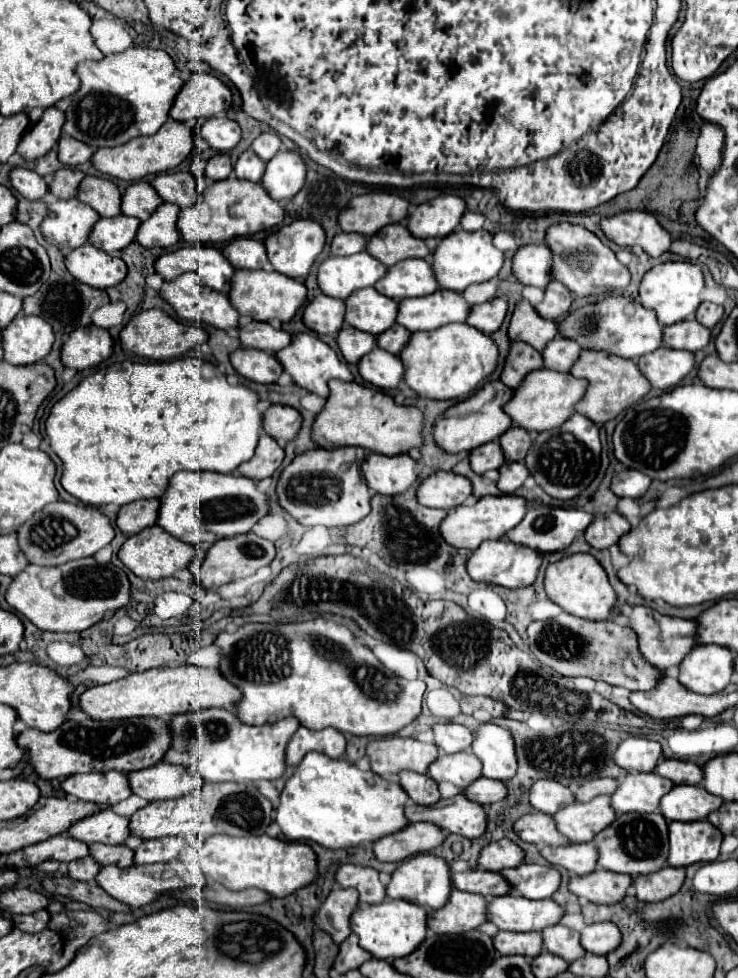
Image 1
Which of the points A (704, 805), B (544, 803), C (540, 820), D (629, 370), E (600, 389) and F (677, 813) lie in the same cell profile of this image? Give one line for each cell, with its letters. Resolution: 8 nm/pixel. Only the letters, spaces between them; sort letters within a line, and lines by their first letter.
A F
B
C
D E

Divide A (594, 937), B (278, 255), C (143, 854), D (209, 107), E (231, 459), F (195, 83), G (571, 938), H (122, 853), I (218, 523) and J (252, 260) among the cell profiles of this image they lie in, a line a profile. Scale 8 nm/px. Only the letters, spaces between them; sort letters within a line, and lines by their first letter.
A
B
C
D F
E
G
H
I
J

